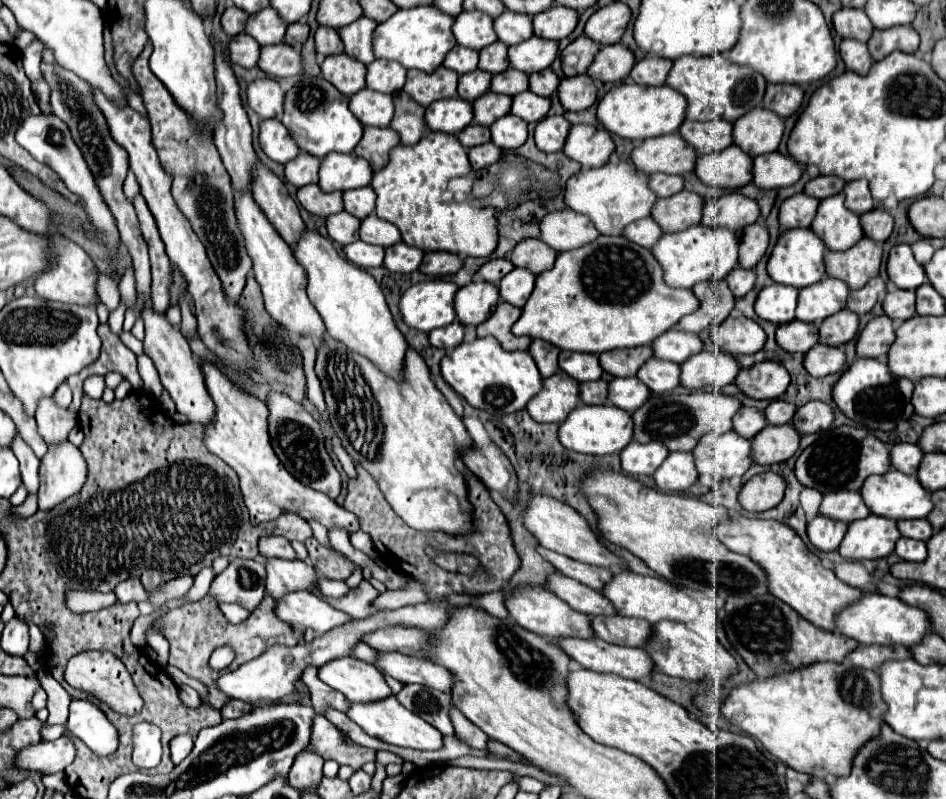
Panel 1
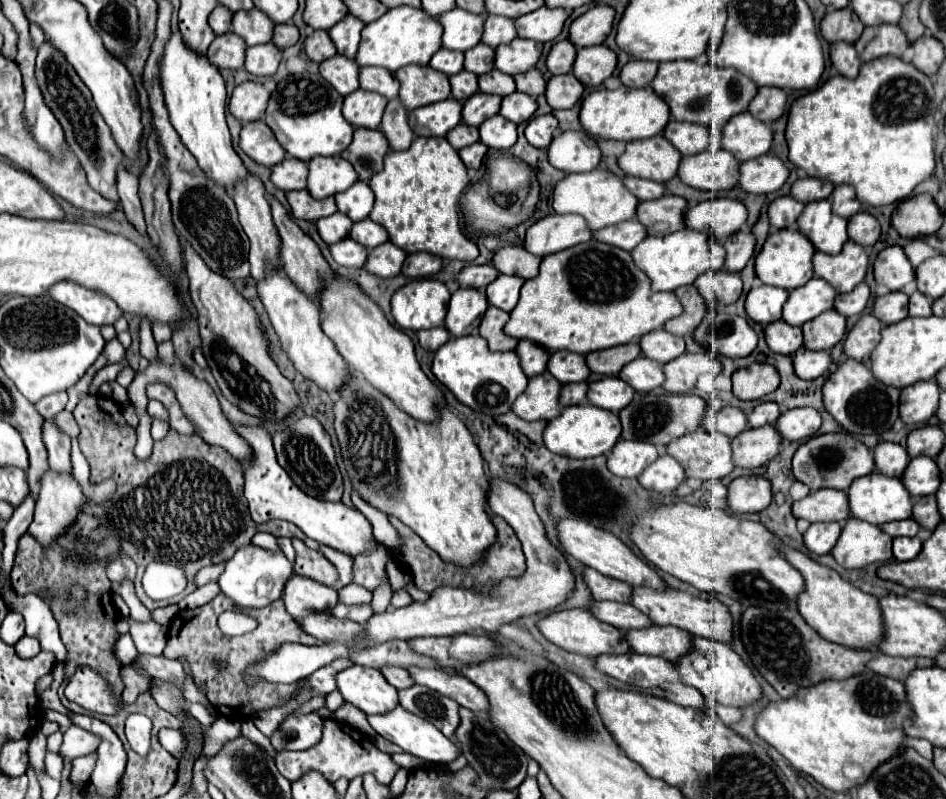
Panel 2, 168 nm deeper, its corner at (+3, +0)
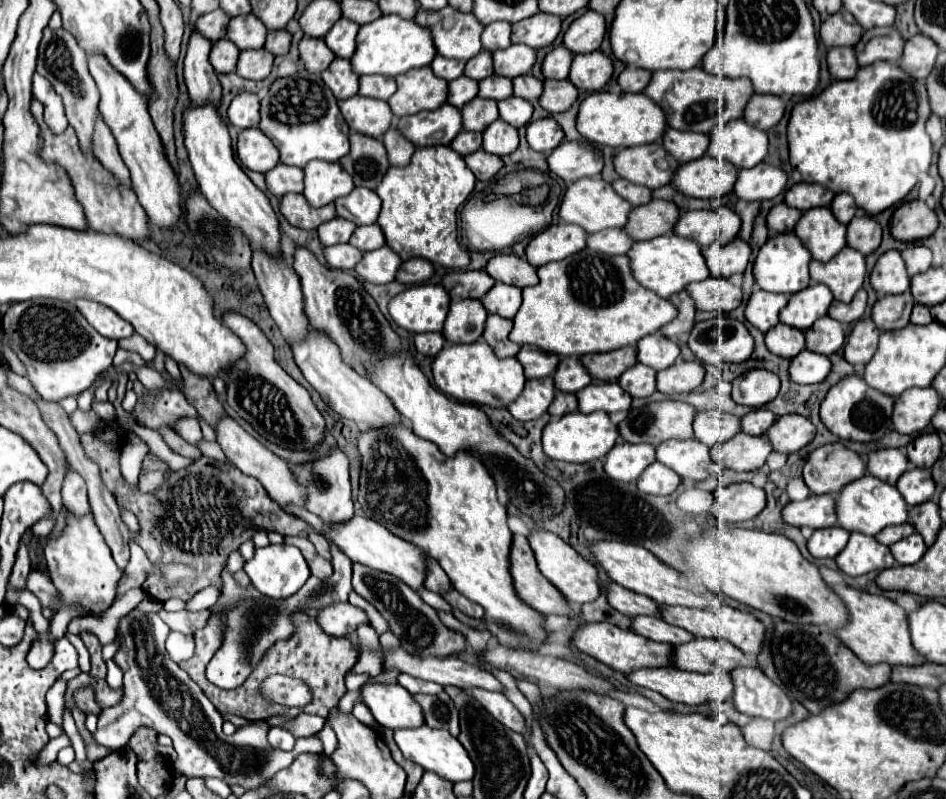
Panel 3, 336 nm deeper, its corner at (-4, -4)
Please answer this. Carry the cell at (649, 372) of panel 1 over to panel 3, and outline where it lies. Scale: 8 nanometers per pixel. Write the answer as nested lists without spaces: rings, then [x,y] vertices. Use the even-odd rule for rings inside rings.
[[[638,362],[618,378],[618,384],[632,398],[648,398],[656,392],[656,370]]]

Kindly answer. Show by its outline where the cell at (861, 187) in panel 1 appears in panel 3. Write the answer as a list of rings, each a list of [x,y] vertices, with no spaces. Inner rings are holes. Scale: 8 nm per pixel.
[[[848,192],[836,194],[830,204],[830,210],[842,224],[848,224],[858,214],[858,206],[854,204],[854,198]]]

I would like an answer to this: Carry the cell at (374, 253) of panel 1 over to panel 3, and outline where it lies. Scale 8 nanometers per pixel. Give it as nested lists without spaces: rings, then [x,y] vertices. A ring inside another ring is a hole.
[[[338,244],[338,246],[324,248],[324,256],[326,256],[330,268],[354,270],[358,260],[362,258],[362,252],[358,248],[354,248],[352,244]]]

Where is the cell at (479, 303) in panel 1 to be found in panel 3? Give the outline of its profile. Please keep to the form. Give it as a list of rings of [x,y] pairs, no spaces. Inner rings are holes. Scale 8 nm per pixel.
[[[468,298],[468,300],[452,302],[442,334],[448,342],[456,342],[456,344],[476,342],[484,332],[486,316],[488,312],[480,300]]]

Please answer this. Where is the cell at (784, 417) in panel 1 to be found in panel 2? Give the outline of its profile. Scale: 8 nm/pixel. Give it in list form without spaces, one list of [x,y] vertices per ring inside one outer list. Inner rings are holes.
[[[761,402],[747,414],[747,422],[751,428],[761,428],[767,424],[773,426],[775,420],[779,418],[779,414],[781,414],[781,410],[775,402]]]

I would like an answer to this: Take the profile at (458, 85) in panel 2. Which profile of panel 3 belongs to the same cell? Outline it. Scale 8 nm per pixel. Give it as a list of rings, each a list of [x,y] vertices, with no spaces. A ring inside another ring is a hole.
[[[460,76],[452,82],[448,82],[448,104],[462,108],[474,96],[478,96],[478,82],[476,80],[470,80],[468,76]]]

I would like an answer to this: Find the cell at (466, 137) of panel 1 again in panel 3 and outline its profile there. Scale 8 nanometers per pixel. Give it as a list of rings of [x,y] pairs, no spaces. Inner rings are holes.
[[[462,130],[454,142],[450,144],[458,154],[466,156],[466,154],[472,154],[476,150],[480,150],[482,146],[482,134],[480,132],[468,132],[468,130]]]

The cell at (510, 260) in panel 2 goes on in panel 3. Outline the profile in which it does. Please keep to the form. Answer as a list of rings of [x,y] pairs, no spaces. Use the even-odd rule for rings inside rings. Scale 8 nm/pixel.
[[[496,254],[488,262],[486,272],[490,276],[494,276],[498,282],[514,284],[518,288],[526,288],[526,286],[538,284],[536,268],[528,260],[518,258],[514,254]]]

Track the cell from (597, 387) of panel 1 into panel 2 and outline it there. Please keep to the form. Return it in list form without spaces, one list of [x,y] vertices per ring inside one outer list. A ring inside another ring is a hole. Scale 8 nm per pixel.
[[[587,382],[563,384],[561,394],[559,394],[559,406],[581,404],[581,402],[585,402],[585,396],[587,396]]]

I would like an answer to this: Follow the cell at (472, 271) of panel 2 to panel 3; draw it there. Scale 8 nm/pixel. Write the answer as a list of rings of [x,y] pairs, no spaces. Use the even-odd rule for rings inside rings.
[[[454,270],[448,272],[442,280],[442,286],[450,294],[452,300],[462,300],[462,298],[482,298],[496,280],[486,272],[486,270]]]

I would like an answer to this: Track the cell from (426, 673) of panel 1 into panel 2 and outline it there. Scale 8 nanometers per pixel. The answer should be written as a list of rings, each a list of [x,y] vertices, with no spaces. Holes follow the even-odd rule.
[[[409,668],[409,672],[417,684],[429,686],[429,688],[441,692],[443,696],[457,700],[459,706],[465,706],[465,708],[469,708],[473,712],[481,712],[481,714],[487,714],[491,708],[487,694],[481,688],[477,688],[475,684],[471,684],[471,680],[467,680],[465,676],[451,676],[447,672],[429,670],[429,668]]]

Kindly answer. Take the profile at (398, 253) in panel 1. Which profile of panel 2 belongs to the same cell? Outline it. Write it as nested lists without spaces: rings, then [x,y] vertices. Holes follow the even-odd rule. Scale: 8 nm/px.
[[[385,242],[385,244],[369,250],[369,256],[367,256],[363,268],[369,274],[381,276],[381,278],[391,278],[401,272],[405,258],[407,258],[407,254],[401,248],[395,248],[395,244]]]

